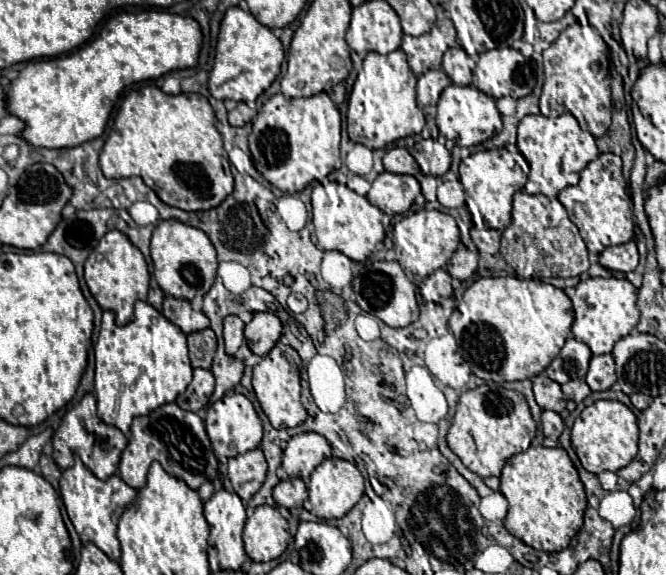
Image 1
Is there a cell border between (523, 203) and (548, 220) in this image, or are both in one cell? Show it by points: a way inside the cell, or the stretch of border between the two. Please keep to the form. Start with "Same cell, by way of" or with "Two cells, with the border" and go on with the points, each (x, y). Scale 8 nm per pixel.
Same cell, by way of (538, 206)

